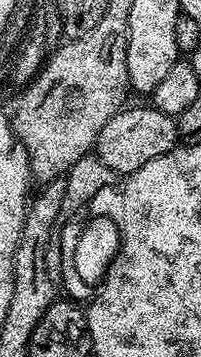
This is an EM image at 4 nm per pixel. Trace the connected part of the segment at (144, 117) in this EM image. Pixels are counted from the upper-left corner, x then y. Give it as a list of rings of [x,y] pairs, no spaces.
[[[154,105],[135,106],[132,110],[124,108],[101,128],[95,141],[94,153],[115,175],[130,176],[137,172],[137,168],[141,168],[141,164],[149,164],[149,160],[175,149],[179,137],[176,119],[155,109]]]

